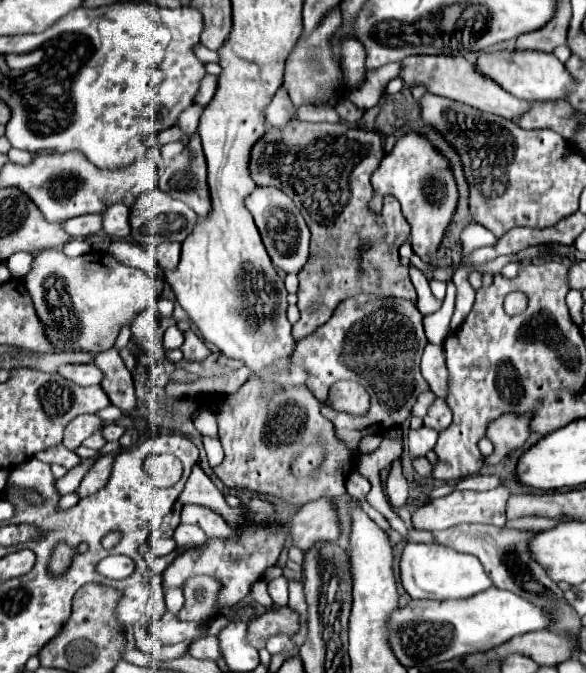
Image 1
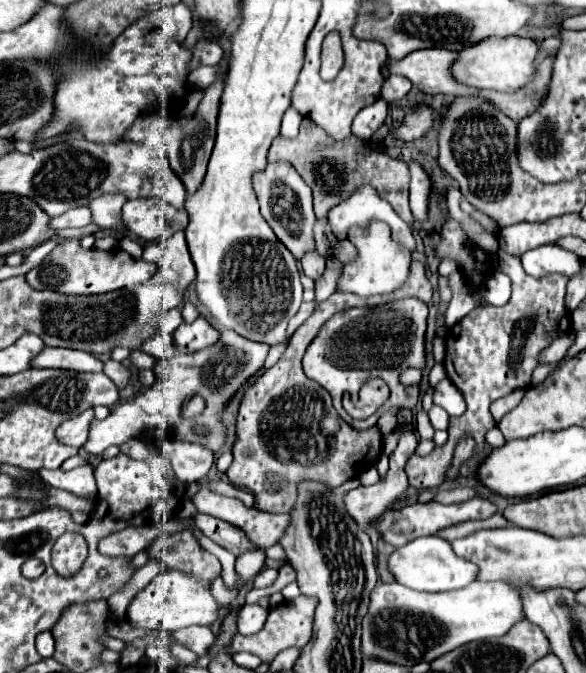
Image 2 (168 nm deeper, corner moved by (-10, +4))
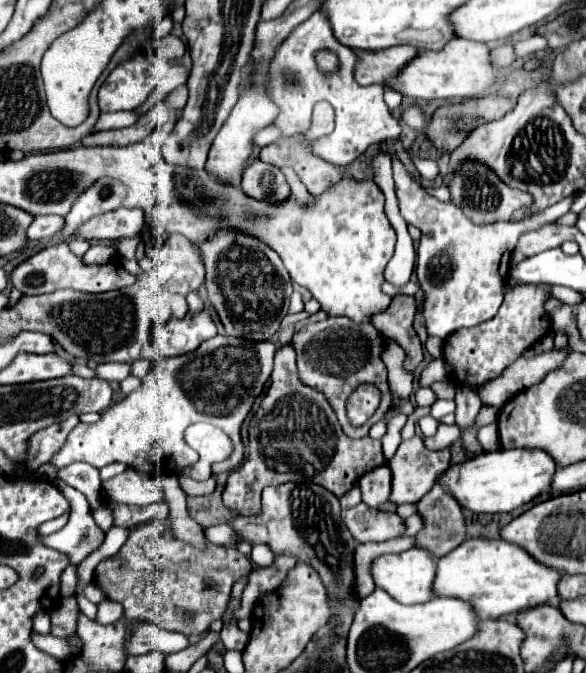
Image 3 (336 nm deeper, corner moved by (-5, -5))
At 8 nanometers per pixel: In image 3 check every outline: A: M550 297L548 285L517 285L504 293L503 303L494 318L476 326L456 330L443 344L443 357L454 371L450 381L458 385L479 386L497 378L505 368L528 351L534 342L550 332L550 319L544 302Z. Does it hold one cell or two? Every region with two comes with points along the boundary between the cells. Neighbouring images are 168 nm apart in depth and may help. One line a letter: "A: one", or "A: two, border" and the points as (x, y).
A: one

